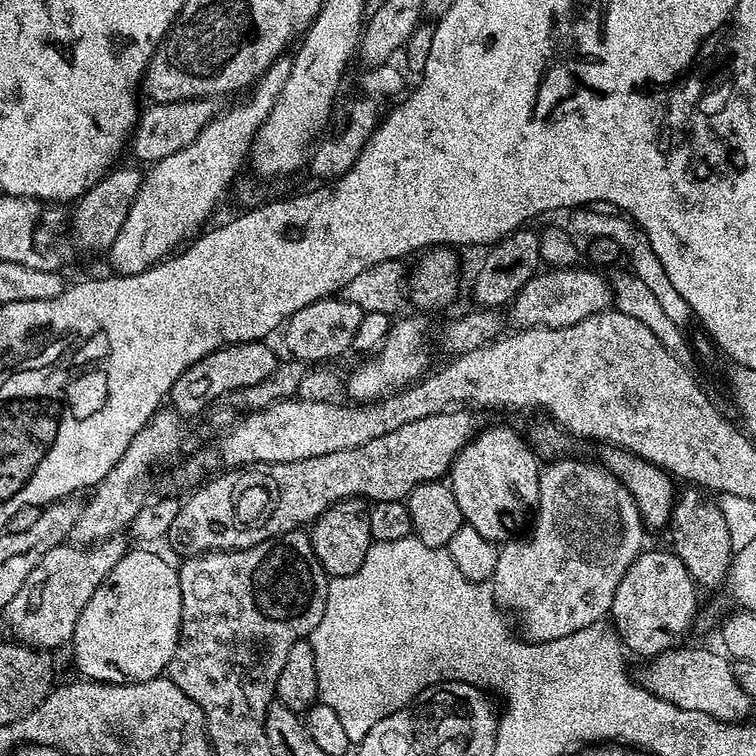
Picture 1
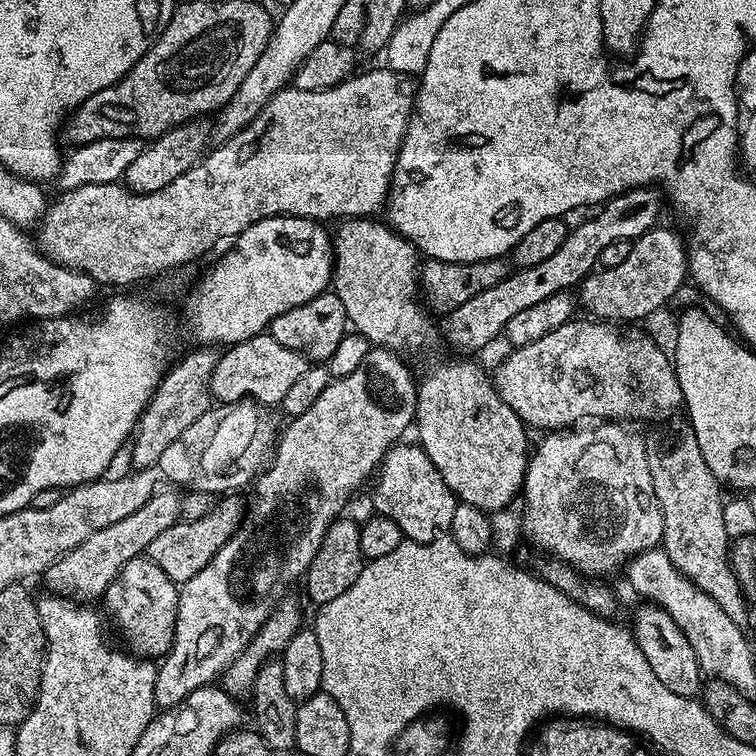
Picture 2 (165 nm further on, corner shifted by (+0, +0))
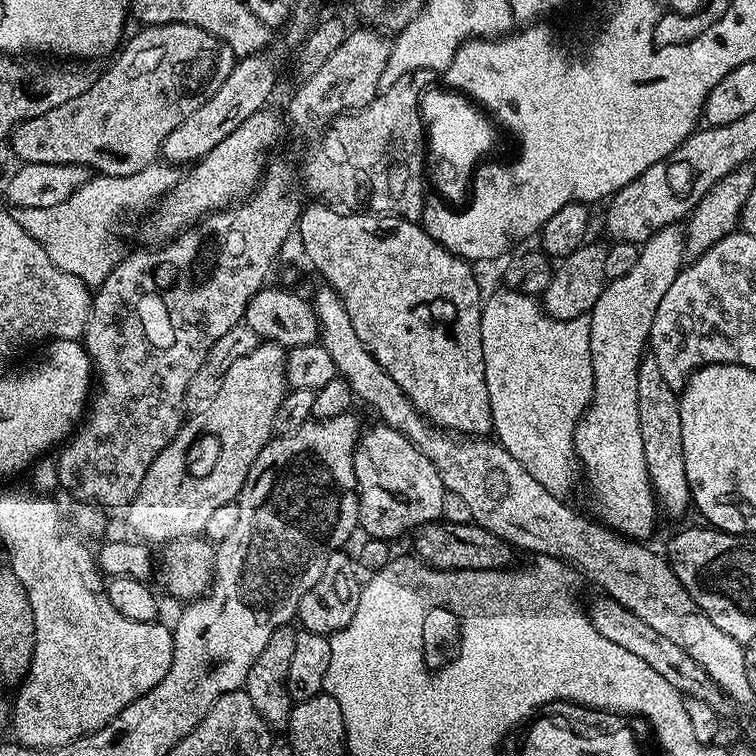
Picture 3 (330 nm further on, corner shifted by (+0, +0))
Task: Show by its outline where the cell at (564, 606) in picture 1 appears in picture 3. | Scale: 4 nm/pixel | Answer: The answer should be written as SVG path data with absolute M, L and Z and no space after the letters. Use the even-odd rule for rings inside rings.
M676 226L658 230L640 248L640 257L638 262L634 262L634 267L622 278L605 283L588 320L595 388L592 391L592 401L576 423L576 459L582 469L583 479L584 476L588 479L592 508L597 512L595 515L619 535L637 542L647 541L647 536L655 530L656 510L658 512L656 489L652 487L652 479L646 470L646 450L642 450L642 426L638 418L638 370L649 347L648 339L654 326L654 314L658 314L658 302L662 302L662 294L670 290L670 282L674 282L685 260L685 233Z

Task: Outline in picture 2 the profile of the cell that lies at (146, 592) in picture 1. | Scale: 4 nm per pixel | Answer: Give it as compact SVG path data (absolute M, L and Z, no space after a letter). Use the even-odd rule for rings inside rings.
M142 555L135 556L133 560L126 562L126 566L122 566L114 582L110 582L105 590L102 603L108 607L117 630L124 635L125 642L129 644L127 647L137 657L160 658L170 650L174 642L179 597L178 585L166 578L165 572L154 566L147 555Z

